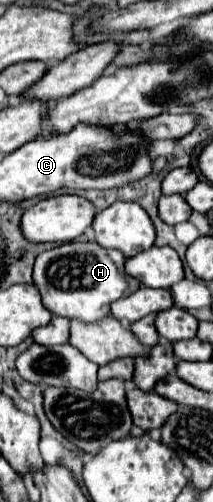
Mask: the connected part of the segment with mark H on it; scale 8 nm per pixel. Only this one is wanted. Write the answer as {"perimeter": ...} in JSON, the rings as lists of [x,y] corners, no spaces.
{"perimeter":[[[95,241],[65,243],[55,249],[43,251],[35,259],[33,281],[41,291],[43,305],[61,317],[81,321],[101,321],[109,315],[109,305],[141,287],[135,277],[123,271],[125,255],[117,249],[101,249]]]}

